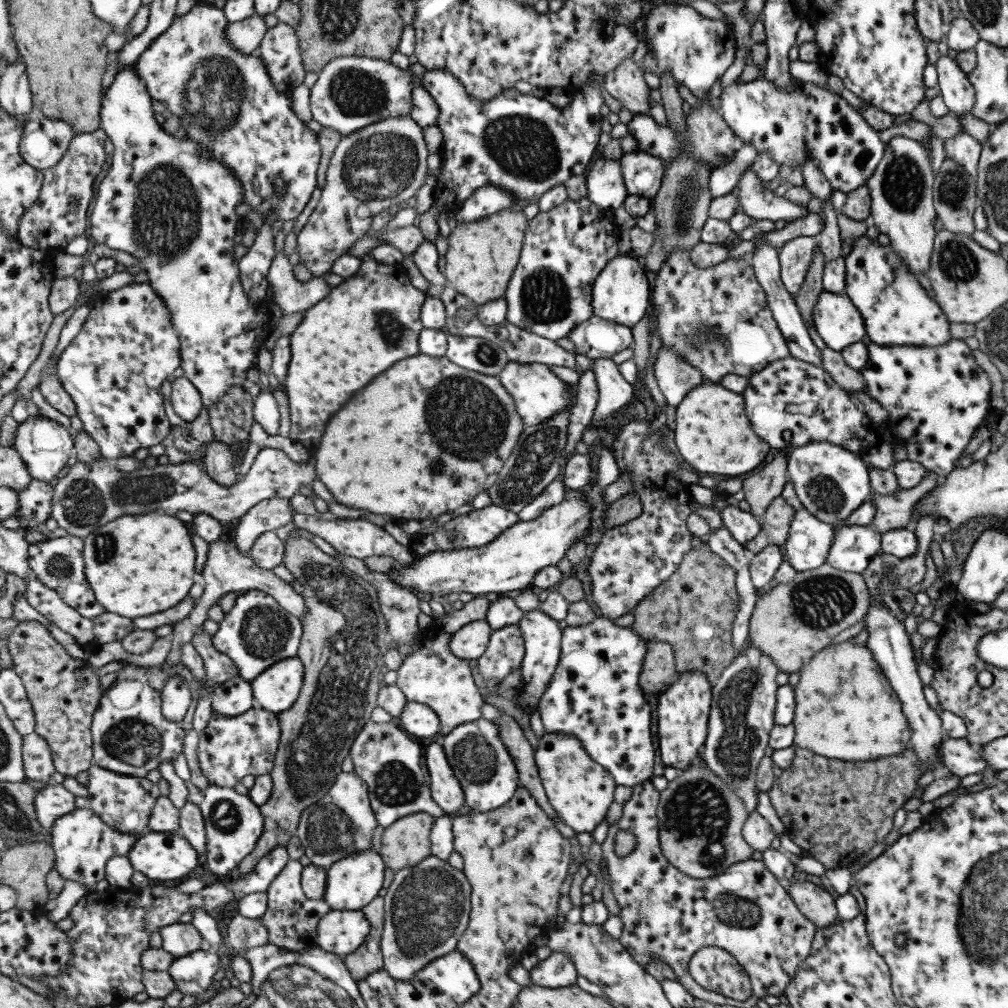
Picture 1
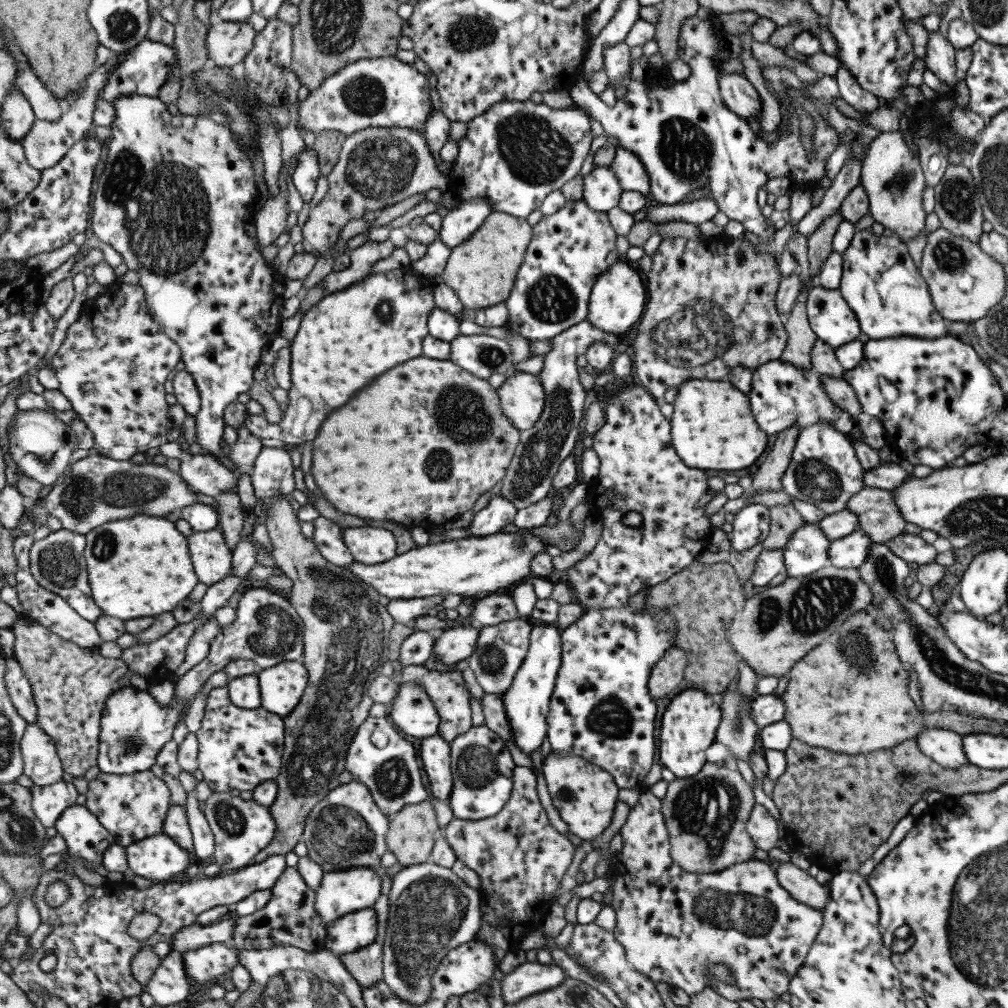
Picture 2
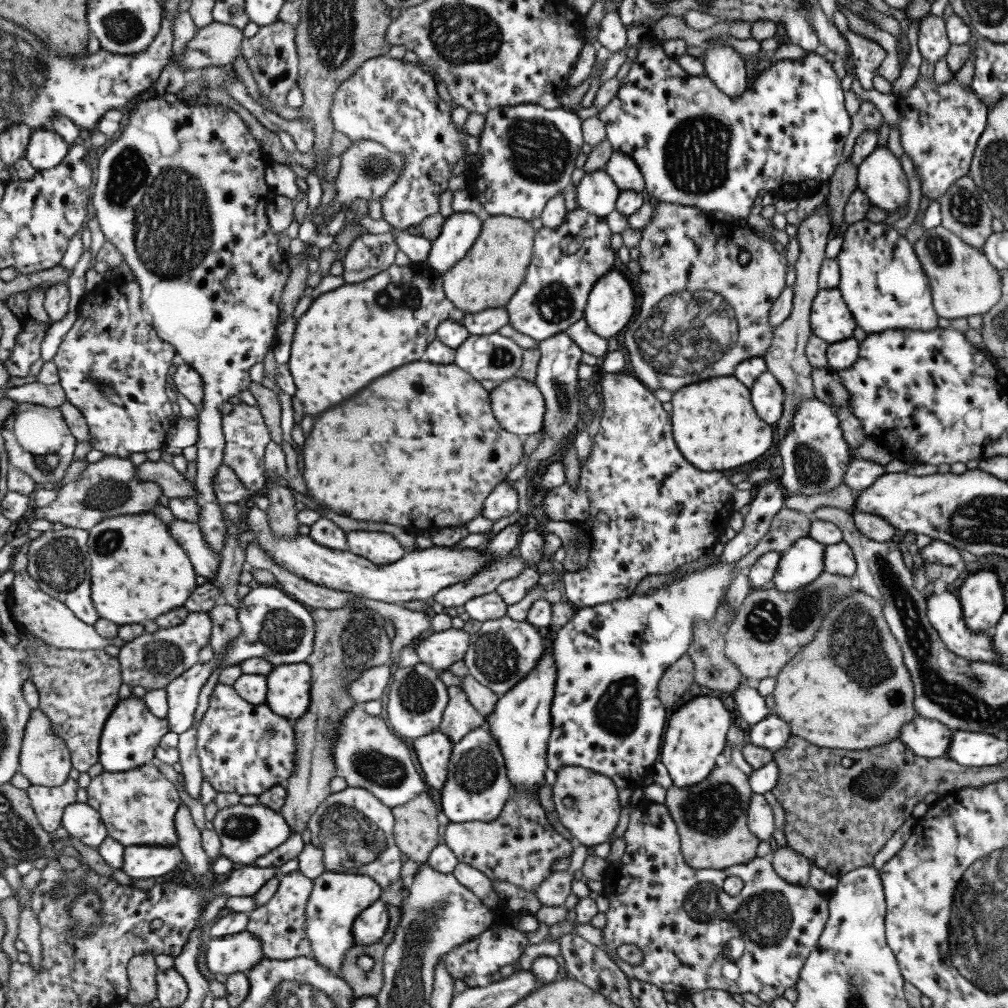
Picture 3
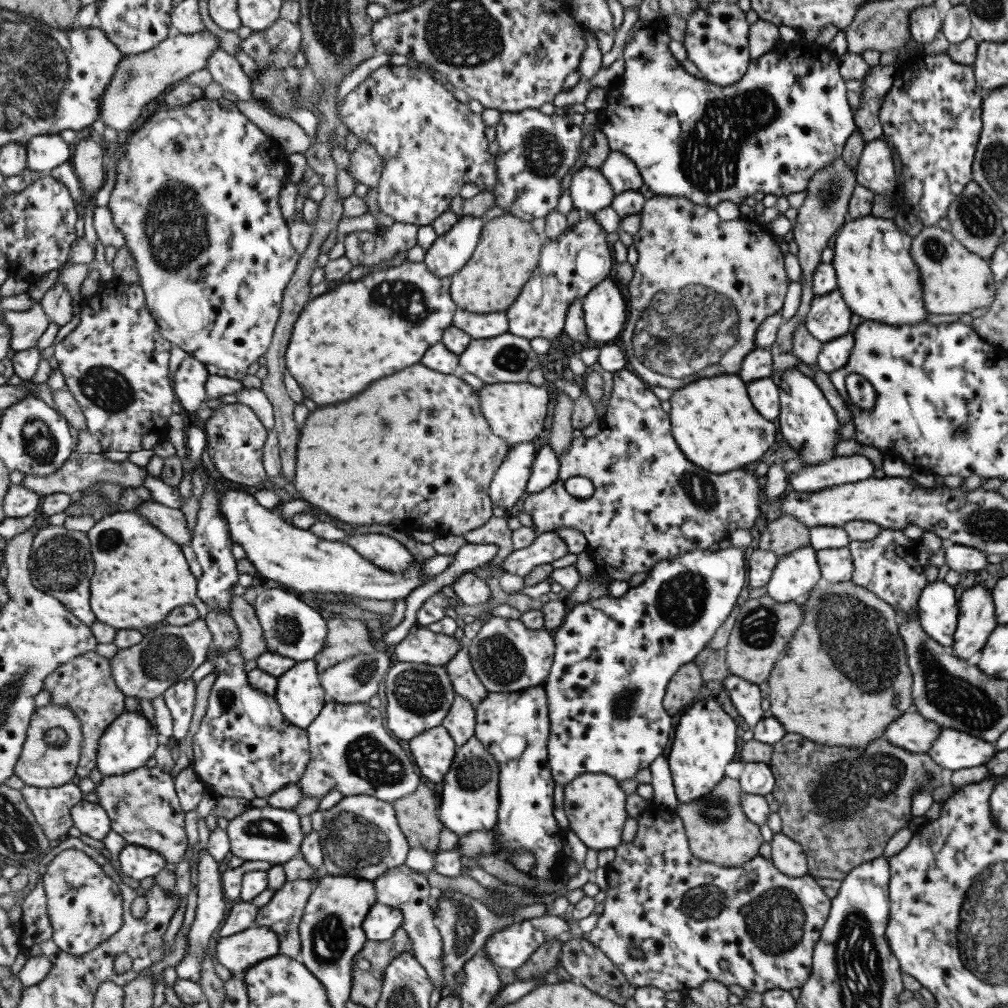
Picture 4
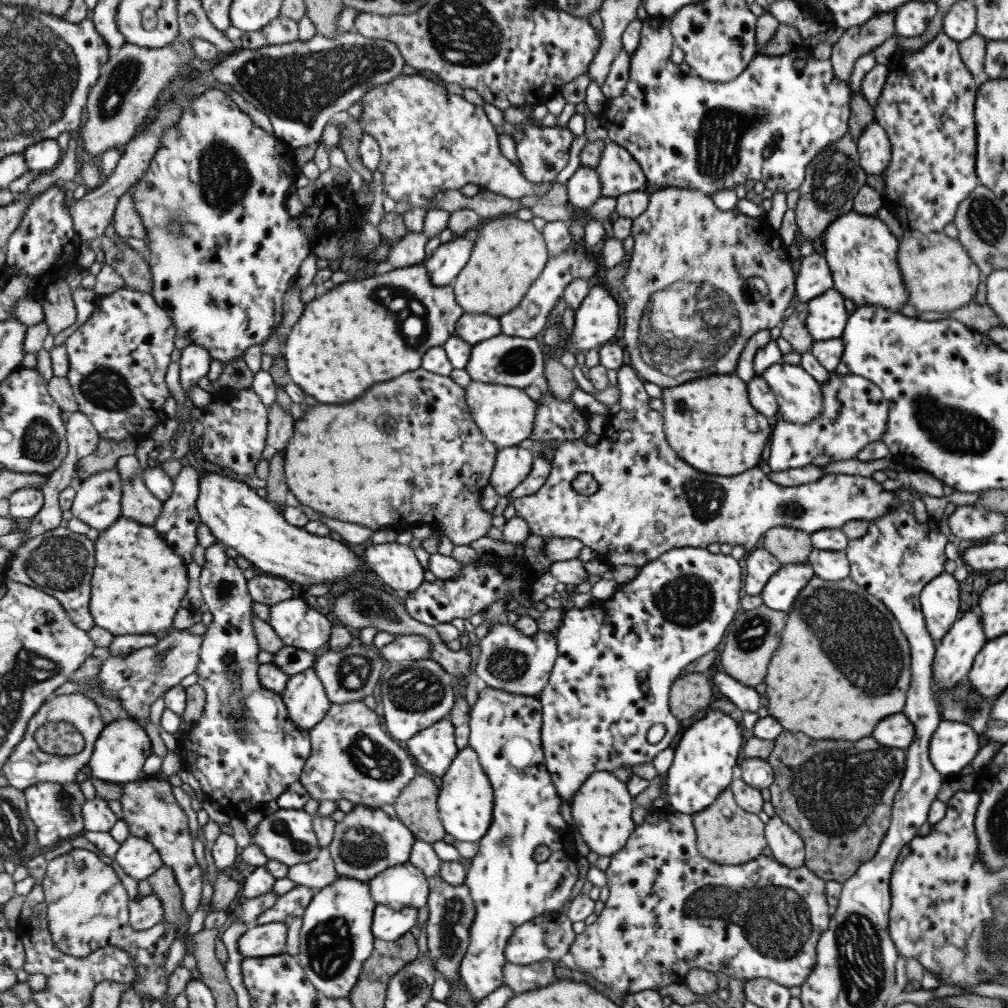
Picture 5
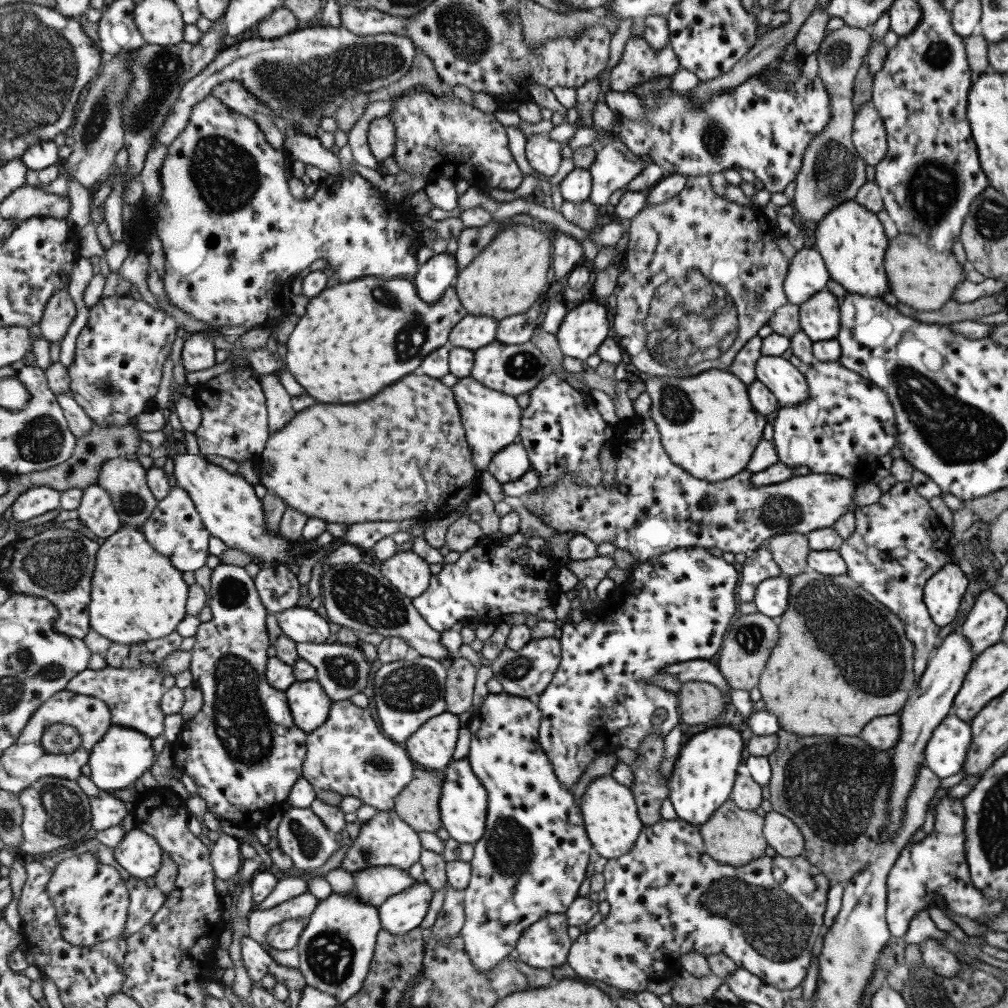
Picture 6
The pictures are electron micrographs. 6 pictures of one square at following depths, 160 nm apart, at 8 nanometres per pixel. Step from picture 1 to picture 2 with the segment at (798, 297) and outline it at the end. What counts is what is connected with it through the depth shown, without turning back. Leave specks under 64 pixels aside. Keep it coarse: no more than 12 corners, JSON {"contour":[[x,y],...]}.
{"contour":[[838,208],[806,237],[808,276],[832,251],[843,218]]}

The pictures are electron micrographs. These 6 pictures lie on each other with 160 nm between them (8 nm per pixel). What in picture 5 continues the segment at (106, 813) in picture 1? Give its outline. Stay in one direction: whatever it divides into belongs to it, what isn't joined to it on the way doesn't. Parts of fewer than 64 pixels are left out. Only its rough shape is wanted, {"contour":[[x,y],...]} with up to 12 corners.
{"contour":[[163,777],[122,785],[122,820],[173,868],[189,916],[203,870]]}

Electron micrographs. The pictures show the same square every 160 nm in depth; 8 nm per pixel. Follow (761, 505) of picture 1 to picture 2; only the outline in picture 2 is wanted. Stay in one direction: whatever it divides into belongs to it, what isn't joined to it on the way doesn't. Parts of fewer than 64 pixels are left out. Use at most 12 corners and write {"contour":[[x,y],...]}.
{"contour":[[799,430],[777,438],[751,476],[749,490],[782,490],[781,477]]}

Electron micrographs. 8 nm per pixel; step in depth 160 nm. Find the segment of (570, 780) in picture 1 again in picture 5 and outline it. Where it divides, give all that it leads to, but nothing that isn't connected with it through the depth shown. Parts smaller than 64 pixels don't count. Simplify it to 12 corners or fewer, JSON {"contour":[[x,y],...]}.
{"contour":[[593,773],[573,796],[590,851],[619,853],[636,830],[625,784]]}

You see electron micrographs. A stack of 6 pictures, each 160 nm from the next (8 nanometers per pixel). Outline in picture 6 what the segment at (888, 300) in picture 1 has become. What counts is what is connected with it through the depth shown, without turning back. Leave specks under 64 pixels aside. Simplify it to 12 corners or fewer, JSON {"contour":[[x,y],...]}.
{"contour":[[853,199],[816,223],[814,248],[846,292],[888,292],[888,238]]}

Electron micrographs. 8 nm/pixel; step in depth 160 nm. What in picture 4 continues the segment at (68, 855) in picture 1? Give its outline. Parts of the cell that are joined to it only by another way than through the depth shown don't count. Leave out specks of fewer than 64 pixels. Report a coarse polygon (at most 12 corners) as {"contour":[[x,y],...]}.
{"contour":[[81,801],[73,821],[81,834],[103,842],[112,820],[101,804]]}

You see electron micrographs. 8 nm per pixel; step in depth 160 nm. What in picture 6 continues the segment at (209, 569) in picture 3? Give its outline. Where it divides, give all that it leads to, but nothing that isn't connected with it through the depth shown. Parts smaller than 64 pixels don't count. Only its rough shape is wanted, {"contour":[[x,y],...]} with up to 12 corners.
{"contour":[[138,460],[107,461],[98,483],[125,526],[140,528],[159,500]]}

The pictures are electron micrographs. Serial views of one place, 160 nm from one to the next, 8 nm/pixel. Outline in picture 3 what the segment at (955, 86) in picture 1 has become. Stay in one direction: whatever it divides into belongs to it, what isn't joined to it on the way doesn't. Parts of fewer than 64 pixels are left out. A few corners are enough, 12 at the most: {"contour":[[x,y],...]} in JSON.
{"contour":[[919,19],[917,46],[934,63],[949,50],[944,20]]}

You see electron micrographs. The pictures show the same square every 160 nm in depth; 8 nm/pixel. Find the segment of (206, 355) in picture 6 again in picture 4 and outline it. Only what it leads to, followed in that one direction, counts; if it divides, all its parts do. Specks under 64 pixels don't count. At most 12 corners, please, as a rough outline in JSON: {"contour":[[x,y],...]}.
{"contour":[[187,354],[175,372],[177,408],[188,417],[208,400],[211,375]]}

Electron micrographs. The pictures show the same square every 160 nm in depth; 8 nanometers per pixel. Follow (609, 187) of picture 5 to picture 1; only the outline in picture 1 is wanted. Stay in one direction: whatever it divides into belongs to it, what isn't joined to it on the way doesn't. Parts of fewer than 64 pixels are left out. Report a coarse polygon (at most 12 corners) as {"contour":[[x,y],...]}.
{"contour":[[641,150],[619,162],[628,194],[653,200],[665,162]]}

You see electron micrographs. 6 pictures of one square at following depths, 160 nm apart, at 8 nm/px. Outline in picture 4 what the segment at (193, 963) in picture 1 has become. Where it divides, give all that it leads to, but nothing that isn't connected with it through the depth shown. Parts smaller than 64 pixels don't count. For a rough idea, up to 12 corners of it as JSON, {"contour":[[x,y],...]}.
{"contour":[[253,926],[219,937],[216,960],[244,975],[280,954],[280,935]]}

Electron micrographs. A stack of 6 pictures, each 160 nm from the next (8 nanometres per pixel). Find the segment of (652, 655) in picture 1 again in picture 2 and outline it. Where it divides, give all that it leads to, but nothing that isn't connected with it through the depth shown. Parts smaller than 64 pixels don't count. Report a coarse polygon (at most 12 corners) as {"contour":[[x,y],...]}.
{"contour":[[675,646],[648,678],[653,698],[682,686],[686,654]]}

